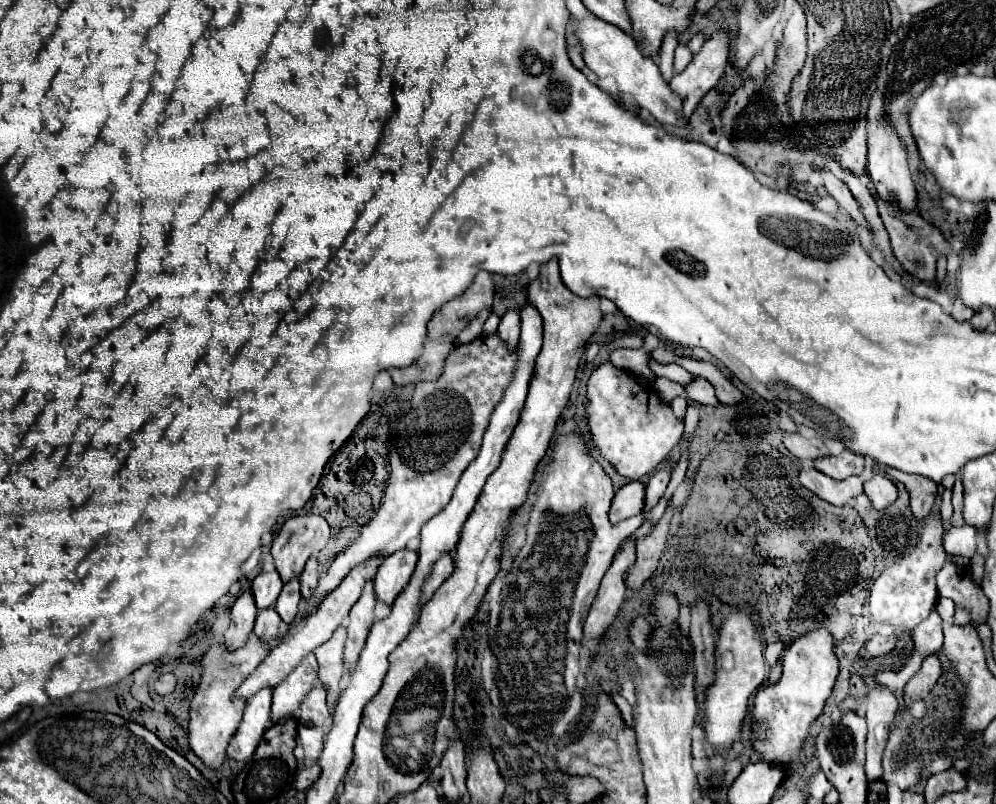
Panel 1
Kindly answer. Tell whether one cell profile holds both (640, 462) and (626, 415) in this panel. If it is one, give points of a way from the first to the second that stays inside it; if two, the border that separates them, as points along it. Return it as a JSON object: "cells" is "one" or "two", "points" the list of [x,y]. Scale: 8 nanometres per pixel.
{"cells":"one","points":[[635,438]]}

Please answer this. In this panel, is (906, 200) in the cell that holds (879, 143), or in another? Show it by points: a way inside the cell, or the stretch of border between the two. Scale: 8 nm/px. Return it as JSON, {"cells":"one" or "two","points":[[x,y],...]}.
{"cells":"one","points":[[886,154],[888,176]]}

